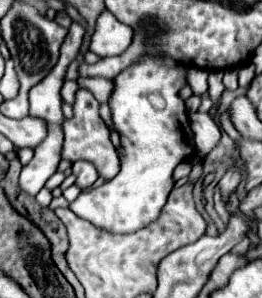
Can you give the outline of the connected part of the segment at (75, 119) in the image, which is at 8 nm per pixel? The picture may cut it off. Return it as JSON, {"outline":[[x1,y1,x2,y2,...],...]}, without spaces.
{"outline":[[80,88,78,94,76,94,76,102,74,102,74,116,64,122,62,156,64,158,72,158,70,162,88,160,88,162,92,162,96,166,98,174,104,180,112,180,120,170,120,158,116,154,116,148,110,142,110,130,104,124,104,120,100,118,98,108,100,108,100,102,92,96,92,92,88,92,86,88]]}

